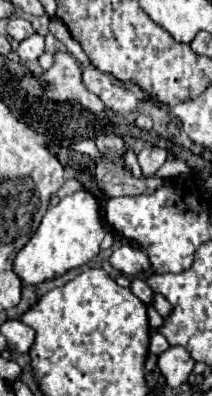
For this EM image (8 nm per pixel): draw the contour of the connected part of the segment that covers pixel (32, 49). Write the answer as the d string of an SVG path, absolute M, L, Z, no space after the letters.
M32 34L30 38L22 40L18 46L18 56L22 58L22 62L34 62L38 60L38 56L44 52L44 36L40 34Z

